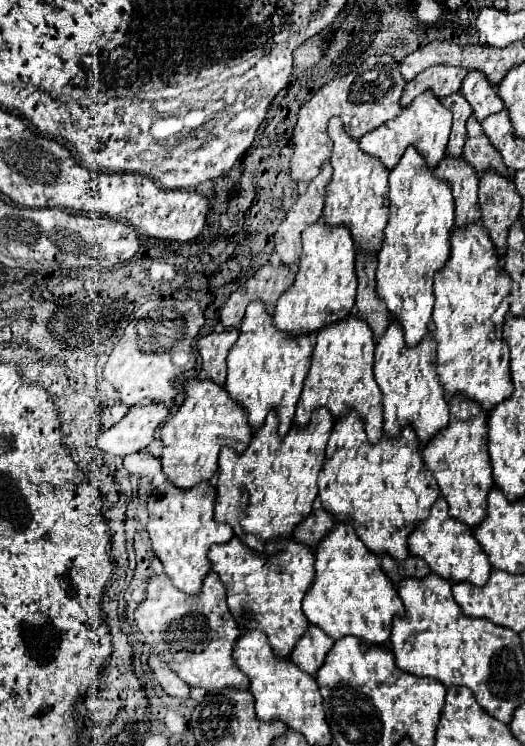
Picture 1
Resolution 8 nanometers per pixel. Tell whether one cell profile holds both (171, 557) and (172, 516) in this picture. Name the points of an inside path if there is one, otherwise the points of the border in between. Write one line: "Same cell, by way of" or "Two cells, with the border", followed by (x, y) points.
Same cell, by way of (180, 536)

